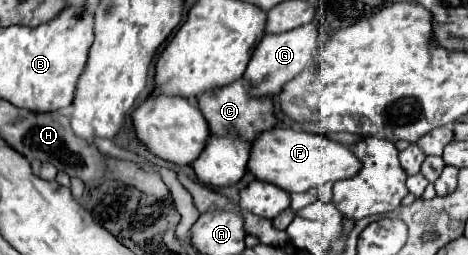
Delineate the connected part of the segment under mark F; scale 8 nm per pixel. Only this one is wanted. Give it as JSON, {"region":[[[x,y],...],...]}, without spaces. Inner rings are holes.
{"region":[[[273,128],[263,132],[263,136],[253,142],[249,164],[249,170],[255,174],[255,178],[277,184],[291,194],[307,192],[309,188],[319,188],[327,182],[353,178],[359,174],[359,168],[363,168],[361,160],[355,158],[355,154],[347,146],[327,136],[293,128]]]}

